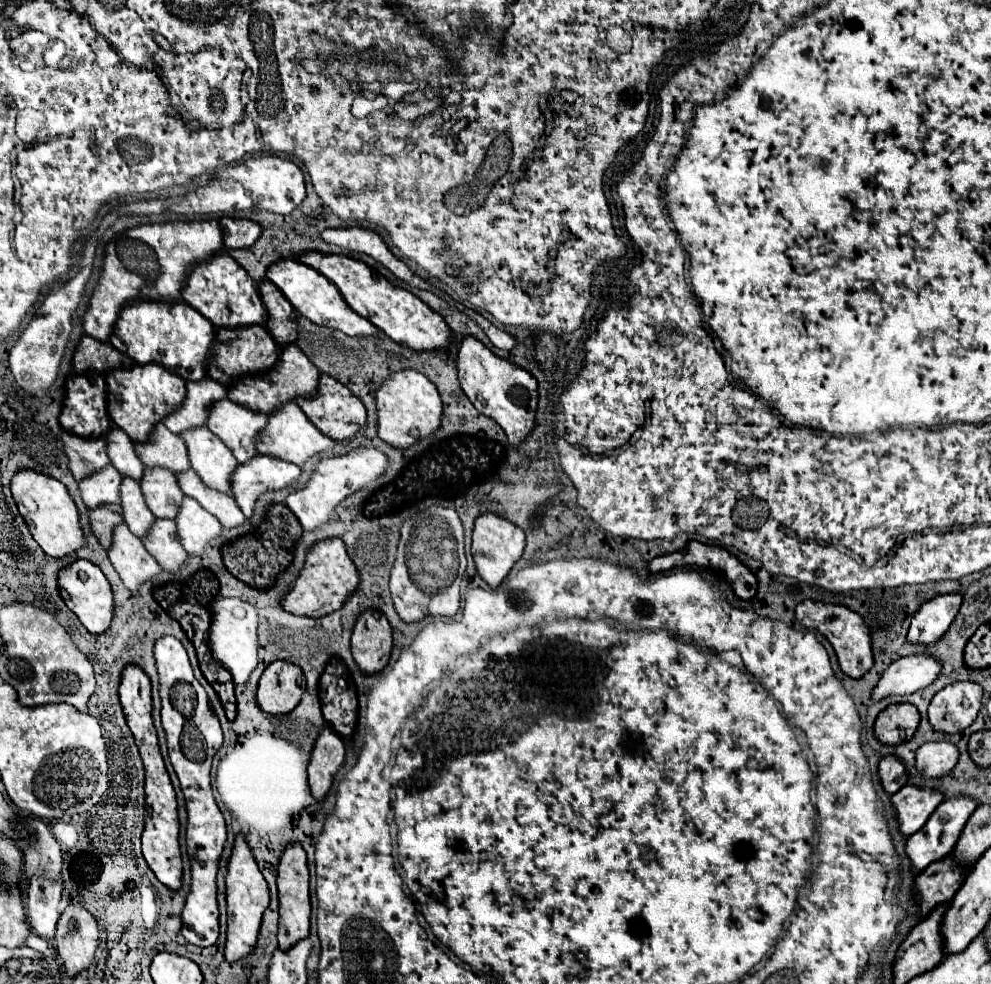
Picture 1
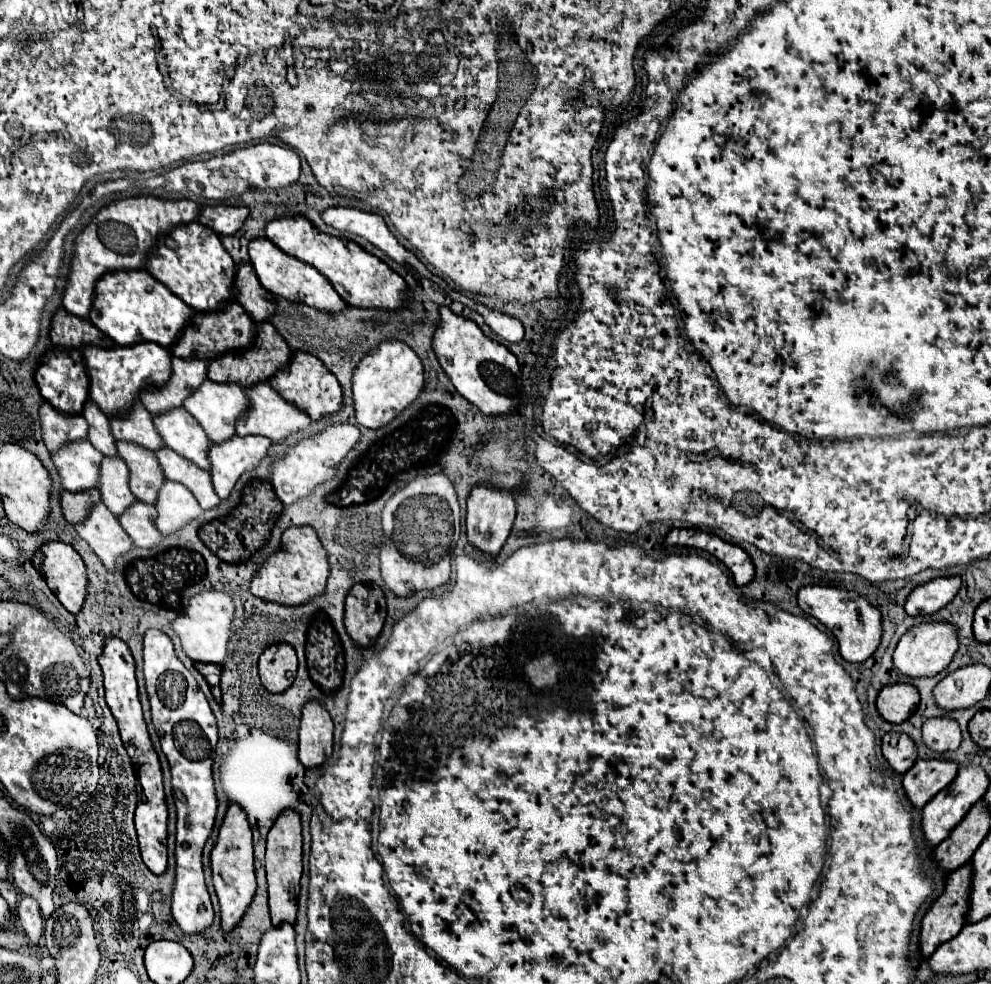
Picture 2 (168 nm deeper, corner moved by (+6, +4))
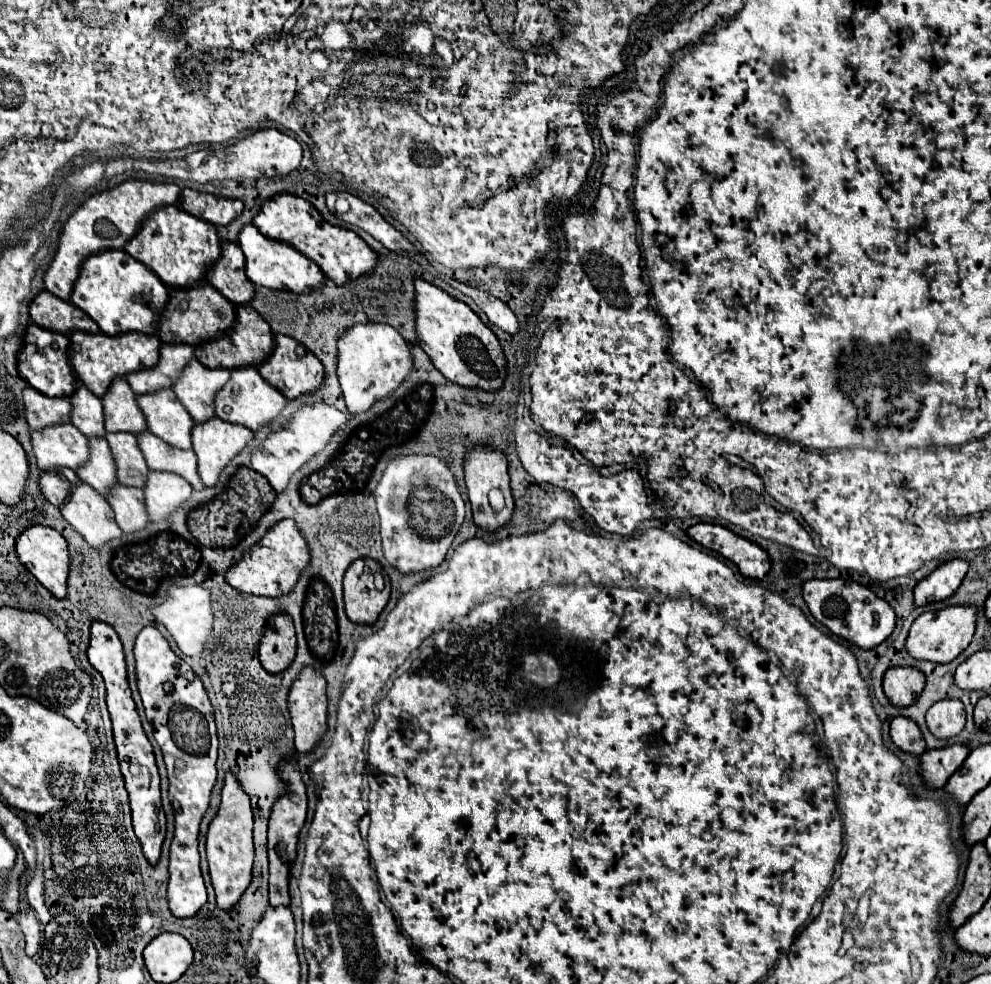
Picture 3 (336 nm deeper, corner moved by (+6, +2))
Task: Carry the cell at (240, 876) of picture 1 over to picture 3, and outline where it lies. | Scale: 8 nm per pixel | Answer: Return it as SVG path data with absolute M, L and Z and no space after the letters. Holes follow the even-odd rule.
M226 772L220 808L208 826L206 838L208 838L206 852L208 852L212 884L216 890L216 900L218 900L220 908L228 910L240 900L240 896L248 888L248 884L252 880L252 858L254 858L250 798L248 798L248 794L244 794L240 782L236 780L236 776L232 772Z

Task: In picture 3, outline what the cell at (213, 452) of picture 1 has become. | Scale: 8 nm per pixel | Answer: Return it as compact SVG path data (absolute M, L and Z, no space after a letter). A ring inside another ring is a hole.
M172 388L148 392L148 394L138 394L136 396L138 408L144 412L148 430L162 438L164 442L190 450L192 442L192 426L194 420L186 412L186 408L180 404Z

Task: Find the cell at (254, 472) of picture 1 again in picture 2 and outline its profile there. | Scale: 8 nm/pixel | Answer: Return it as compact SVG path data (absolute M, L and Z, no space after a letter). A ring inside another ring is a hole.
M234 436L228 442L212 444L210 464L212 464L212 482L216 494L226 500L238 482L238 478L252 468L256 468L268 454L272 442L264 436Z

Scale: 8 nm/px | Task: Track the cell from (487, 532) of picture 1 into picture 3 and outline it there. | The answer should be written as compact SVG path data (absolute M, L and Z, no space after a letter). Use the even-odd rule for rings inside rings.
M480 446L480 448L470 448L464 456L464 476L466 476L466 486L468 486L468 494L470 494L470 504L472 504L472 512L474 512L474 522L480 528L486 530L498 530L500 526L504 526L514 510L514 500L510 494L510 478L508 478L508 460L506 454L502 450L494 450L488 446ZM492 488L500 488L504 498L506 498L506 506L500 512L494 512L490 502L488 502L488 492Z

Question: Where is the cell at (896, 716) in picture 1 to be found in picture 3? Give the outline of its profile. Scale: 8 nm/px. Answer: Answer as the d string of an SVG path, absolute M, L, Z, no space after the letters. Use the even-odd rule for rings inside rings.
M894 666L884 674L884 692L896 706L910 706L924 690L924 674L910 666Z

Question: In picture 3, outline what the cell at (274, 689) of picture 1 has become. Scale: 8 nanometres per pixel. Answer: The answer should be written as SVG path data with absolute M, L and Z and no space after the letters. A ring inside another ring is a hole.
M276 614L266 624L260 638L260 662L268 672L278 674L286 670L296 654L296 632L288 614Z

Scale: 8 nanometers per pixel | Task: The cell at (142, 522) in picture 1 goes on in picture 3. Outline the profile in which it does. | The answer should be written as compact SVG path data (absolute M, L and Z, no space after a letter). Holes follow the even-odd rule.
M92 436L88 438L88 448L90 448L88 464L82 464L76 470L76 474L80 476L82 482L90 484L92 488L96 488L100 494L106 496L106 492L118 484L116 466L108 442L104 436Z

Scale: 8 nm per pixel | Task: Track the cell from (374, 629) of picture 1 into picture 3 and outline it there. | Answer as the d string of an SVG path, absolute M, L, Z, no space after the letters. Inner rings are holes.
M354 560L344 574L344 602L346 614L352 622L370 624L378 618L390 598L390 580L382 590L374 586L374 572L382 570L376 560Z

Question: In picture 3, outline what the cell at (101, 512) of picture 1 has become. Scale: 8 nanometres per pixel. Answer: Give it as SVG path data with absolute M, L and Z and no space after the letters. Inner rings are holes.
M60 468L60 472L40 472L40 482L38 484L40 484L42 494L54 506L60 506L66 500L70 488L74 484L80 484L80 478L70 468Z

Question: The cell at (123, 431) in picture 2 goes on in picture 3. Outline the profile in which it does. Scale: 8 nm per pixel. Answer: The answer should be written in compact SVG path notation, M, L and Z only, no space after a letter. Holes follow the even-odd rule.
M116 380L102 400L104 428L106 432L130 432L138 434L146 428L144 414L136 404L136 396L126 380Z

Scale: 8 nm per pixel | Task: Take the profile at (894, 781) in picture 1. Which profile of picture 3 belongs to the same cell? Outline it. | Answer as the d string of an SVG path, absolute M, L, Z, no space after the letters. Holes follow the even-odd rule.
M896 716L890 722L890 736L898 748L910 754L922 754L926 750L922 732L914 720L908 720L904 716Z

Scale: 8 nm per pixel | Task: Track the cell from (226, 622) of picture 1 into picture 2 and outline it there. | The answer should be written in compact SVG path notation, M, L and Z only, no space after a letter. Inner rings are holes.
M208 590L190 598L184 612L178 620L172 622L174 632L182 640L184 652L196 662L222 664L228 660L228 642L232 638L232 620L234 620L234 600L232 596L216 590Z

